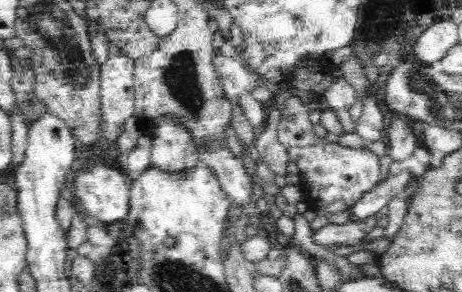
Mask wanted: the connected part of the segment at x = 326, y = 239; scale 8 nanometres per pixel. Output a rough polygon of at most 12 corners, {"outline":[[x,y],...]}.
{"outline":[[378,214],[357,224],[329,223],[312,241],[328,248],[364,241]]}

